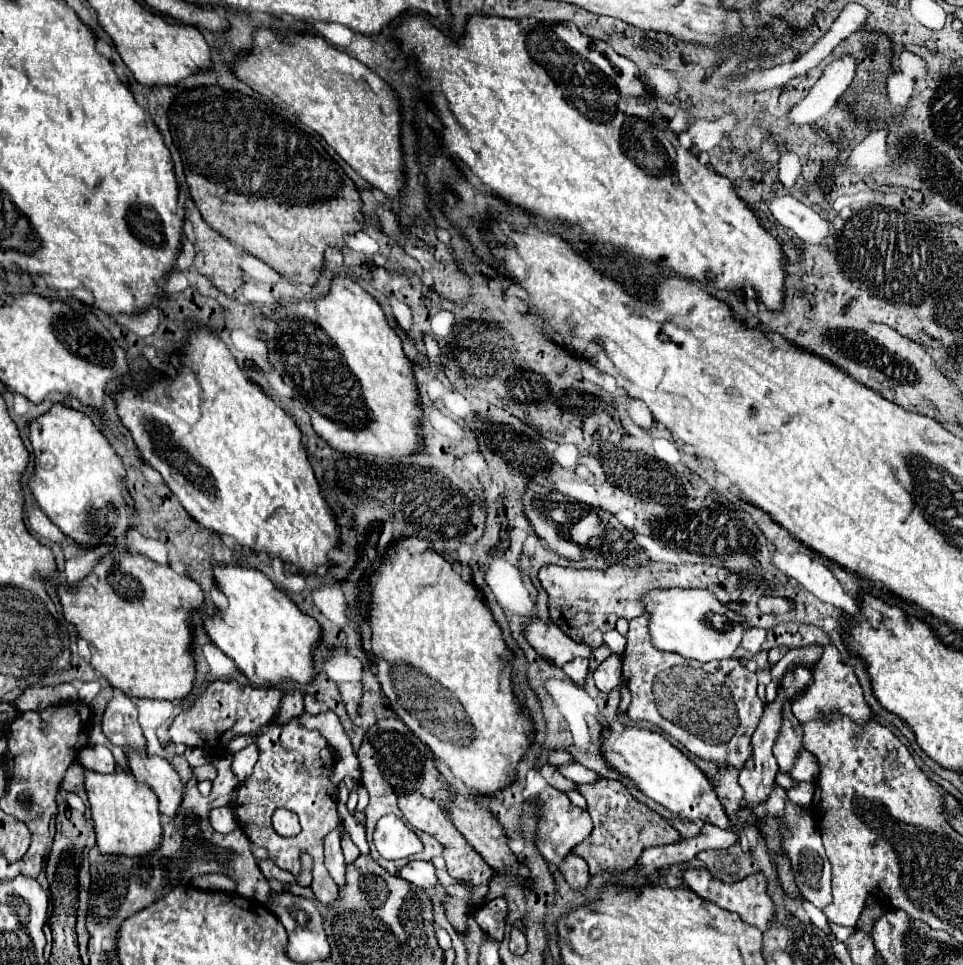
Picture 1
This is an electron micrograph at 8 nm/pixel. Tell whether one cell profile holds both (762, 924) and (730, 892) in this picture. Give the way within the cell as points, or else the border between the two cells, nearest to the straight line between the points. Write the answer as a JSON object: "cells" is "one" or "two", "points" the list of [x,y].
{"cells":"one","points":[[766,905],[744,892]]}

